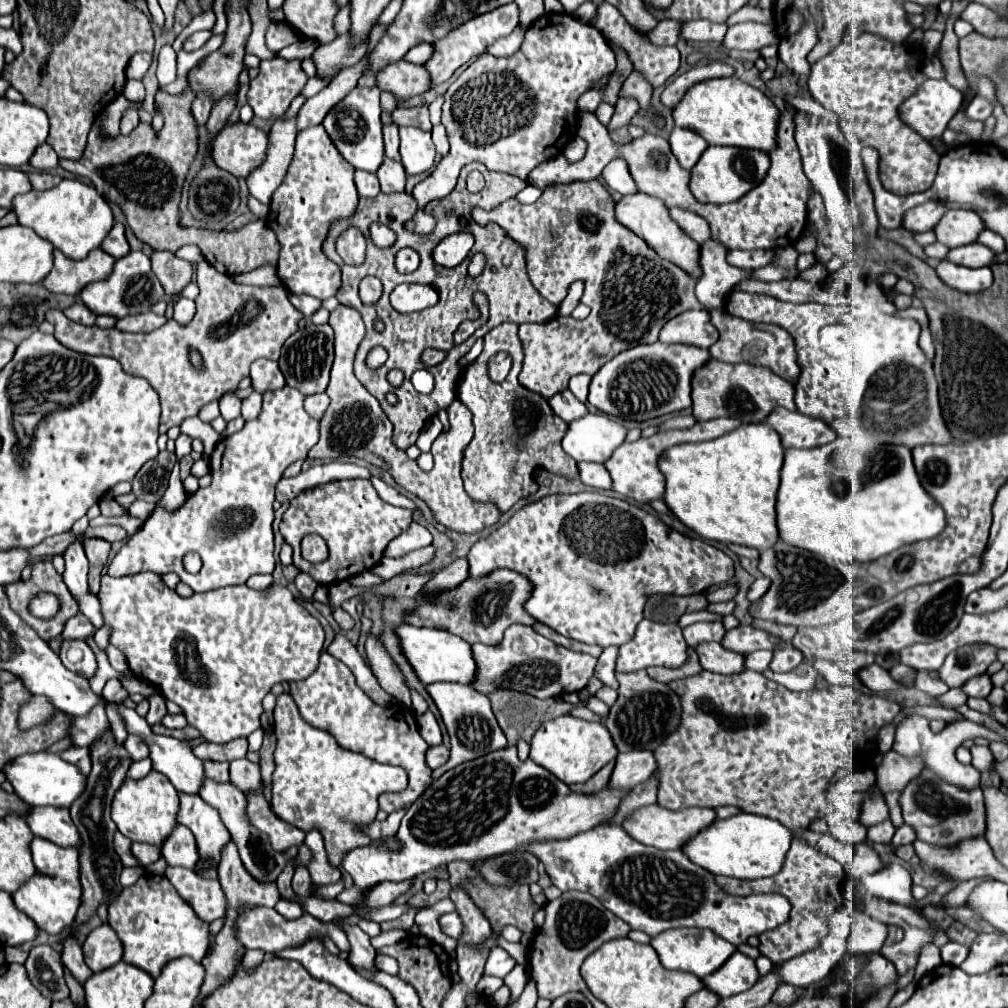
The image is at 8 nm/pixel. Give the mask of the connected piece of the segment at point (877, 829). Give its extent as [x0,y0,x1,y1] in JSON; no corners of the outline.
[867,820,895,844]

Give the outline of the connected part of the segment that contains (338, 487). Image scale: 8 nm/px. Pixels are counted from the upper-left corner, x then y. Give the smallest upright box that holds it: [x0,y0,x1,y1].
[281,480,412,584]

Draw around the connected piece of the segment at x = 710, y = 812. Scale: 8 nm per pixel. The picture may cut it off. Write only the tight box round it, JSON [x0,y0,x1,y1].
[623,804,717,850]

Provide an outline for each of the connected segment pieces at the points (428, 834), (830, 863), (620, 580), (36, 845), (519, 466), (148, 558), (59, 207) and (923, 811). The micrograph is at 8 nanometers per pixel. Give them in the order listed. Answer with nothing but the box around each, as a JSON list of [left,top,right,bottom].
[[337,748,625,904],[715,838,843,964],[469,492,733,648],[13,838,83,934],[457,322,579,512],[107,386,319,592],[13,180,115,260],[901,772,987,848]]

